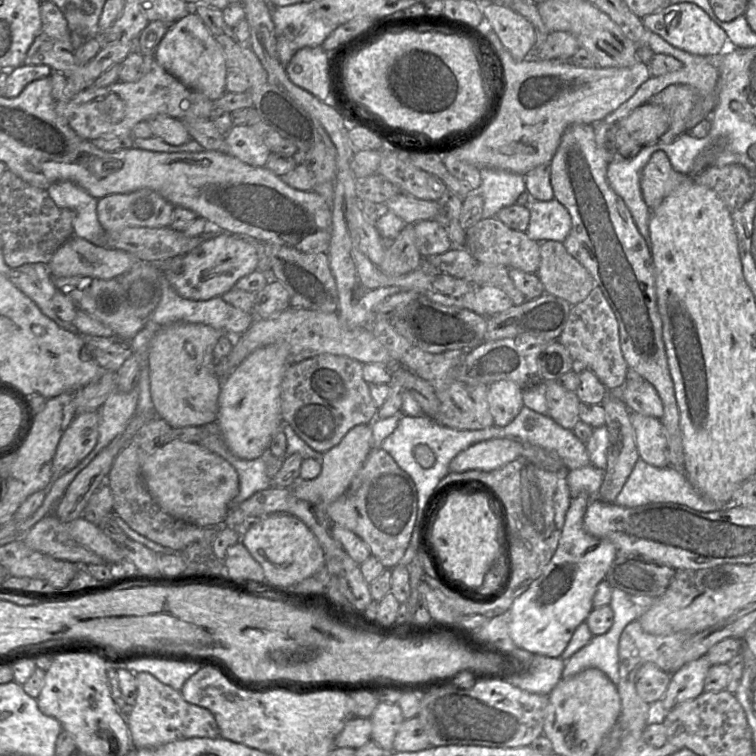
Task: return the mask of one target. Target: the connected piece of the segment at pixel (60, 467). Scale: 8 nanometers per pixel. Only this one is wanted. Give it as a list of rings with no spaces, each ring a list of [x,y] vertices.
[[[99,411],[77,414],[63,432],[52,459],[53,480],[75,468],[94,448]]]

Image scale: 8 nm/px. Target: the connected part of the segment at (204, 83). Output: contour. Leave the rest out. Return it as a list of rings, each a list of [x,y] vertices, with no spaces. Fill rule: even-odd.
[[[192,9],[177,21],[159,43],[156,61],[187,87],[198,91],[212,101],[222,97],[226,91],[228,67],[219,43],[214,39],[201,17]]]

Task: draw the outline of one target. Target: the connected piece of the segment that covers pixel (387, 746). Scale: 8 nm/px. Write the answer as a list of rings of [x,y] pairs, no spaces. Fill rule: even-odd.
[[[379,702],[370,717],[372,721],[371,739],[382,749],[391,752],[399,727],[404,721],[398,704]]]

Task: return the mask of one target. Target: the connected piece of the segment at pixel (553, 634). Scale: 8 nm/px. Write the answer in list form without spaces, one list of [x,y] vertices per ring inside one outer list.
[[[581,492],[576,497],[571,499],[569,509],[566,513],[565,523],[562,529],[562,534],[561,534],[559,544],[554,556],[552,557],[548,565],[545,567],[542,575],[532,583],[532,585],[527,589],[527,591],[525,591],[522,595],[520,595],[514,600],[509,610],[509,634],[513,642],[518,648],[528,651],[531,654],[542,655],[542,656],[551,657],[551,658],[558,658],[562,655],[570,639],[572,638],[572,635],[574,631],[576,630],[576,628],[581,623],[586,622],[586,619],[589,613],[592,611],[592,609],[594,609],[592,601],[593,601],[593,597],[596,592],[596,589],[598,585],[605,579],[608,573],[608,570],[610,569],[612,563],[617,557],[618,551],[613,543],[611,543],[608,540],[600,539],[588,534],[583,527],[583,518],[591,500],[592,500],[592,497],[588,495],[587,492]]]

